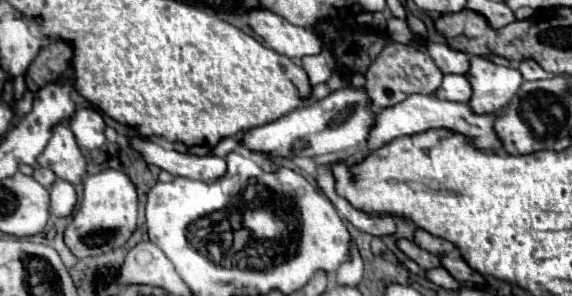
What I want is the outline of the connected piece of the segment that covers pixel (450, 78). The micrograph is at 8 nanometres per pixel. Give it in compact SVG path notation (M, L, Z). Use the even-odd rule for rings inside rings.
M447 74L443 78L441 88L437 90L437 96L441 100L451 100L451 102L469 102L471 100L471 84L467 82L465 76Z

